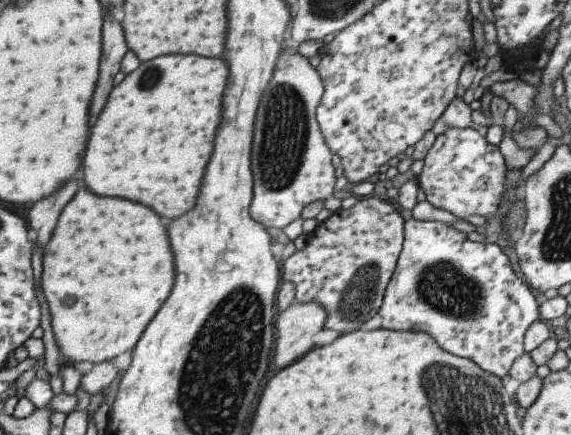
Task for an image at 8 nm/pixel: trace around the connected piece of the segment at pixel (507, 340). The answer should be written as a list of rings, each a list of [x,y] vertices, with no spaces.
[[[413,218],[404,222],[402,251],[377,314],[382,318],[380,328],[429,332],[443,350],[470,358],[485,372],[503,377],[524,353],[526,330],[539,320],[540,306],[534,291],[515,274],[499,245],[473,242],[467,239],[466,233],[467,227],[459,224]]]

